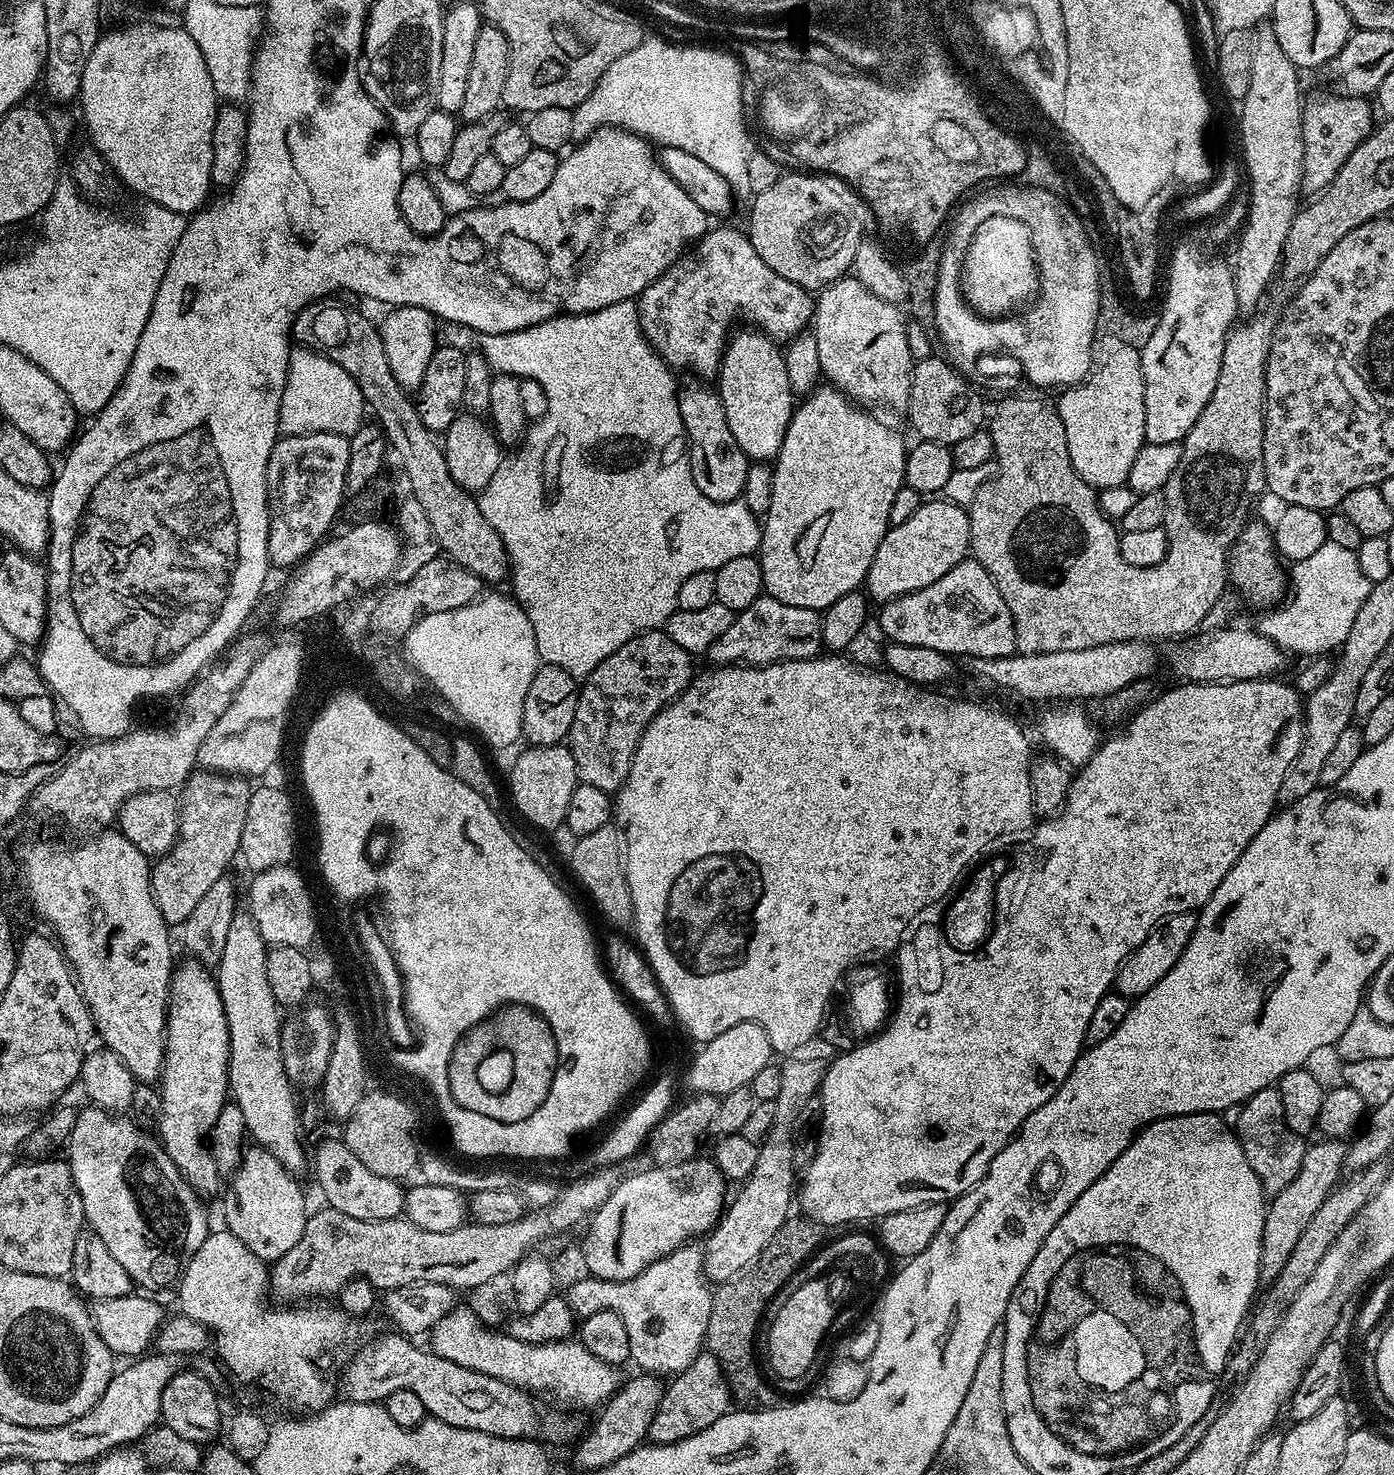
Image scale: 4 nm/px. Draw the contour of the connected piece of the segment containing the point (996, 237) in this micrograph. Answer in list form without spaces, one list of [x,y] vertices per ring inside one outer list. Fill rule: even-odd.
[[[995,215],[982,222],[964,256],[960,281],[965,303],[984,319],[1007,317],[1012,310],[1025,307],[1028,298],[1035,299],[1039,293],[1039,268],[1029,245],[1027,226],[1005,215]]]

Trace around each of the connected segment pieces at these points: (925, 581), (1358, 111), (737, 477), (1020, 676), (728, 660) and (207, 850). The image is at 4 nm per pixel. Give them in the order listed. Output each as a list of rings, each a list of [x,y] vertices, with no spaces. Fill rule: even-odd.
[[[943,498],[925,499],[906,522],[889,527],[882,538],[878,554],[870,562],[867,595],[873,601],[887,602],[938,582],[946,570],[958,566],[969,555],[971,542],[968,513],[961,505]]]
[[[1339,94],[1340,96],[1312,96],[1303,101],[1304,154],[1307,157],[1307,179],[1305,189],[1323,189],[1336,177],[1338,170],[1358,150],[1358,146],[1374,130],[1372,112],[1374,108],[1365,97]]]
[[[692,382],[679,389],[680,413],[688,437],[688,454],[690,470],[694,478],[694,486],[706,498],[719,504],[743,497],[746,486],[749,459],[747,454],[734,442],[734,434],[730,434],[730,422],[726,422],[726,410],[722,406],[719,395],[708,388],[703,388],[703,383]]]
[[[1127,640],[1106,646],[1090,646],[1086,650],[1058,650],[1050,654],[1013,654],[1002,658],[971,657],[967,661],[968,668],[976,676],[1005,688],[1008,692],[1017,692],[1028,700],[1060,700],[1056,702],[1084,702],[1080,700],[1094,700],[1100,702],[1105,696],[1114,694],[1128,683],[1140,677],[1151,677],[1152,667],[1156,664],[1156,656],[1152,653],[1153,645],[1139,640]]]
[[[761,594],[746,610],[735,613],[730,630],[708,647],[706,656],[716,666],[763,666],[780,660],[810,660],[821,655],[821,613],[815,608],[786,606],[773,596]]]
[[[196,770],[184,781],[178,796],[180,834],[175,846],[152,864],[154,902],[170,926],[184,925],[202,894],[229,871],[232,859],[237,859],[249,795],[249,781],[239,776]]]

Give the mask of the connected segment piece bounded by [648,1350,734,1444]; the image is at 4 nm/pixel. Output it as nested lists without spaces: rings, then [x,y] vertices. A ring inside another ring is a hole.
[[[708,1350],[701,1351],[687,1370],[671,1377],[665,1387],[658,1414],[654,1414],[654,1420],[650,1422],[648,1440],[653,1444],[682,1442],[682,1438],[690,1438],[690,1434],[698,1434],[698,1430],[706,1430],[706,1426],[718,1422],[718,1418],[725,1416],[733,1404],[732,1389],[720,1365],[719,1355],[712,1353],[711,1356]]]

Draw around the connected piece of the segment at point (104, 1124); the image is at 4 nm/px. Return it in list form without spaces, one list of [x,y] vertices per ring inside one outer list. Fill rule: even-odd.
[[[87,1106],[88,1108],[80,1108],[76,1113],[76,1121],[74,1122],[74,1130],[70,1134],[66,1145],[66,1163],[70,1174],[74,1178],[74,1186],[78,1186],[78,1194],[82,1198],[82,1206],[84,1207],[84,1218],[87,1227],[98,1234],[98,1238],[102,1238],[102,1242],[106,1242],[110,1254],[114,1254],[114,1258],[124,1267],[126,1274],[130,1274],[133,1285],[142,1287],[144,1290],[152,1290],[148,1288],[164,1288],[167,1284],[175,1285],[179,1281],[184,1265],[190,1262],[190,1258],[194,1258],[194,1250],[198,1250],[198,1246],[202,1246],[202,1242],[206,1242],[210,1231],[208,1225],[208,1212],[204,1209],[201,1197],[195,1188],[188,1183],[187,1178],[178,1170],[178,1166],[174,1166],[174,1162],[170,1162],[170,1154],[166,1154],[163,1144],[151,1131],[140,1128],[138,1124],[133,1123],[131,1119],[120,1114],[113,1114],[104,1111],[95,1106]]]

